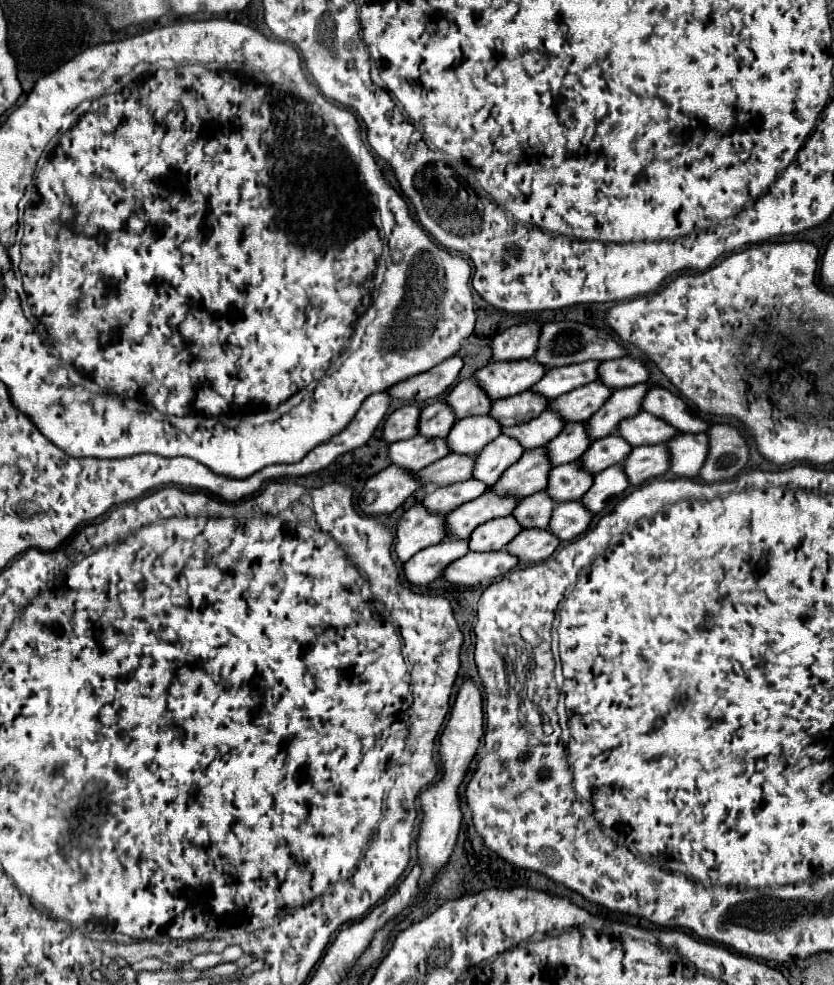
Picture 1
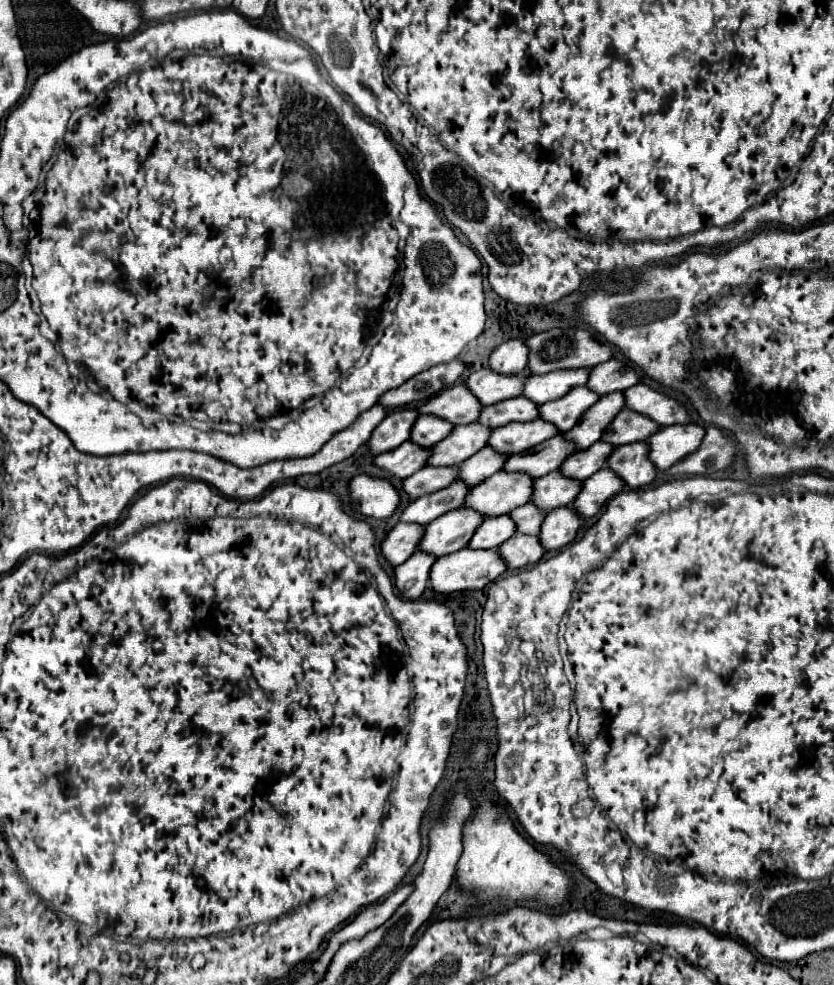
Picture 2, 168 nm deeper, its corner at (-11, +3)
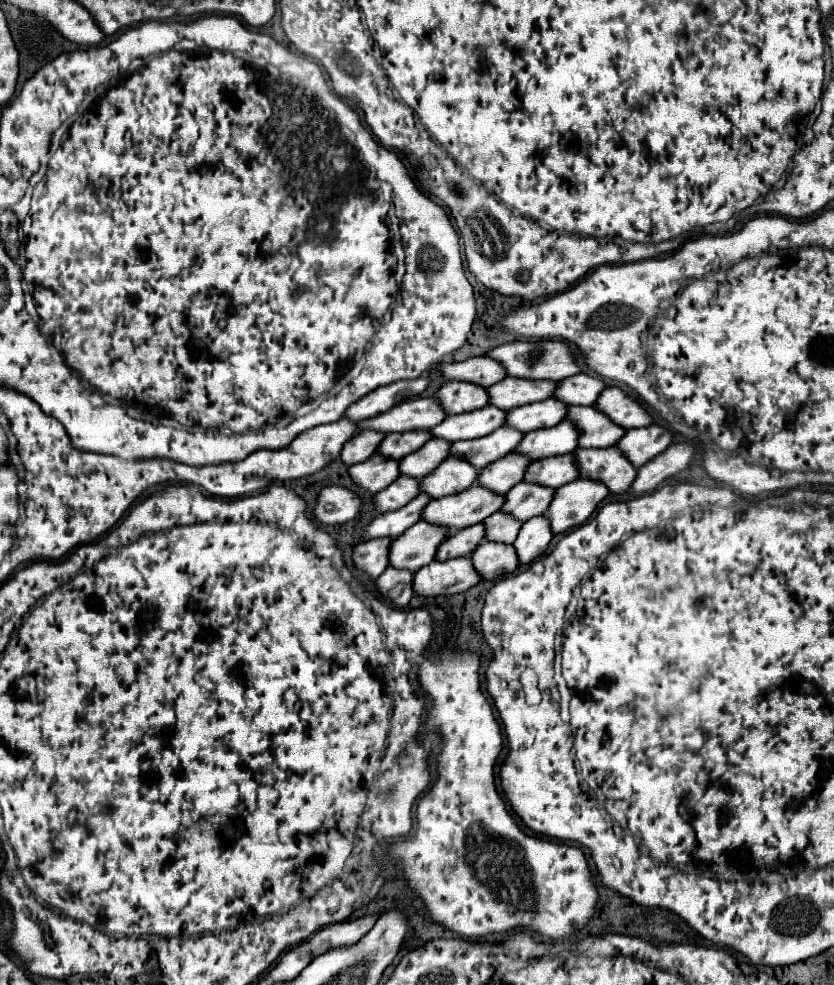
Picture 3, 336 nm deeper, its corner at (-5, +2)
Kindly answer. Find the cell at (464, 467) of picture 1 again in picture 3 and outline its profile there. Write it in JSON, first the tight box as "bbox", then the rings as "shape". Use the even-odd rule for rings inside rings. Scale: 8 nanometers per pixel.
{"bbox":[374,475,422,513],"shape":[[[400,475],[392,485],[388,485],[384,491],[380,491],[374,497],[376,509],[380,513],[392,511],[392,509],[400,509],[408,501],[412,501],[414,497],[418,497],[420,493],[422,493],[420,479],[414,479],[414,477],[408,477],[408,475]]]}

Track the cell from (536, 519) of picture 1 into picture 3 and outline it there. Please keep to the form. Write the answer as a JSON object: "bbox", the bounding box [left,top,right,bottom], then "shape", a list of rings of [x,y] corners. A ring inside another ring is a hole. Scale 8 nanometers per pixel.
{"bbox":[484,511,522,543],"shape":[[[496,511],[496,515],[490,515],[484,521],[484,527],[486,527],[486,539],[488,541],[514,543],[522,523],[516,521],[512,515],[506,515],[504,511]]]}

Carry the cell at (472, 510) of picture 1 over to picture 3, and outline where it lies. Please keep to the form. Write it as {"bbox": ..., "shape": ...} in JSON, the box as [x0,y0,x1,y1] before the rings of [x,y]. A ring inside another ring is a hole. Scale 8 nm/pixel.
{"bbox":[390,521,450,573],"shape":[[[420,521],[412,525],[404,535],[392,541],[390,565],[396,569],[408,569],[414,573],[436,559],[438,547],[448,537],[450,537],[450,531],[446,527]]]}

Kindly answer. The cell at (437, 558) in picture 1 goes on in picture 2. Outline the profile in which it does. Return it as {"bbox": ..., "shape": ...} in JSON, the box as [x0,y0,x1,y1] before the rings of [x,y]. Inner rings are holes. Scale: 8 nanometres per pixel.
{"bbox":[394,552,434,600],"shape":[[[414,552],[404,564],[394,568],[394,584],[396,588],[410,600],[416,600],[422,596],[428,578],[430,578],[430,568],[434,564],[434,556]]]}

